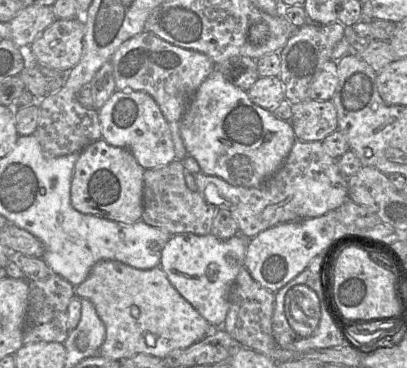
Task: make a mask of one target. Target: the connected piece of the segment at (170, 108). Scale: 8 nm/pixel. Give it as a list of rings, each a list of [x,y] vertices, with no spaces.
[[[147,31],[123,42],[111,56],[110,62],[117,91],[143,91],[155,100],[169,124],[175,160],[183,161],[188,153],[181,136],[181,120],[194,93],[213,72],[216,64],[201,52],[172,45]]]

